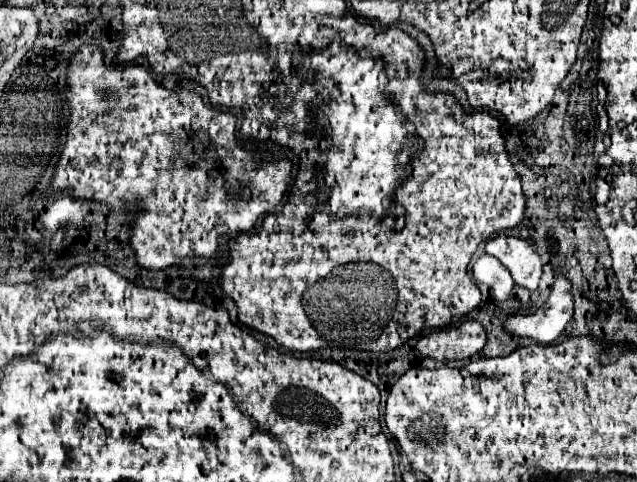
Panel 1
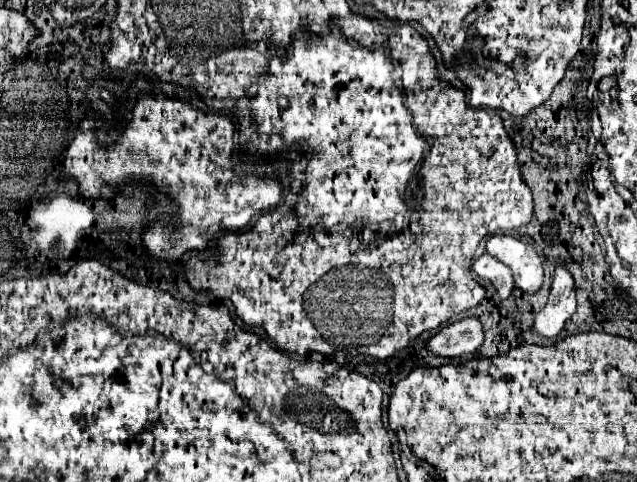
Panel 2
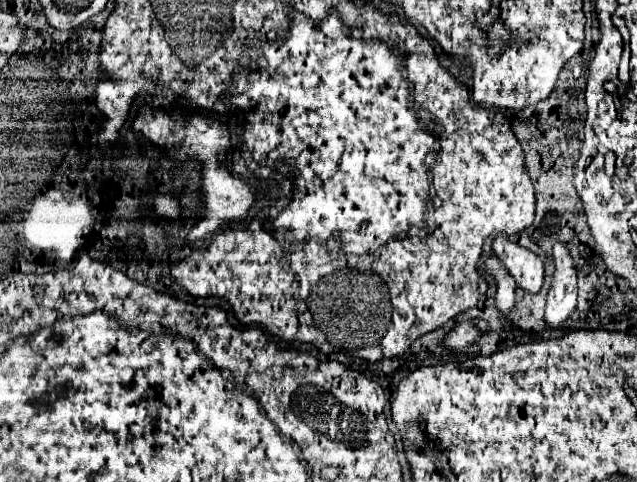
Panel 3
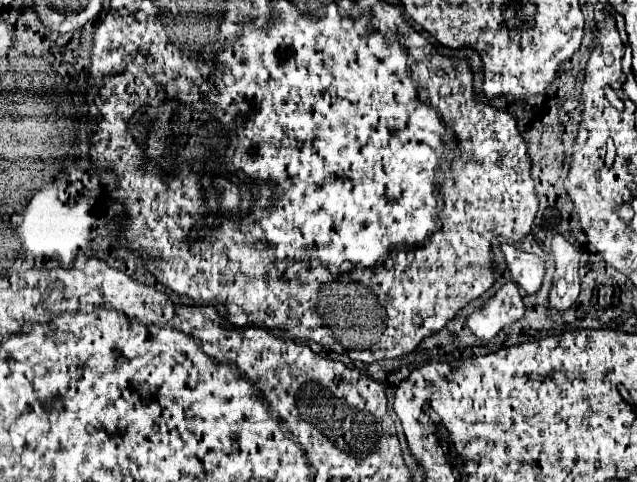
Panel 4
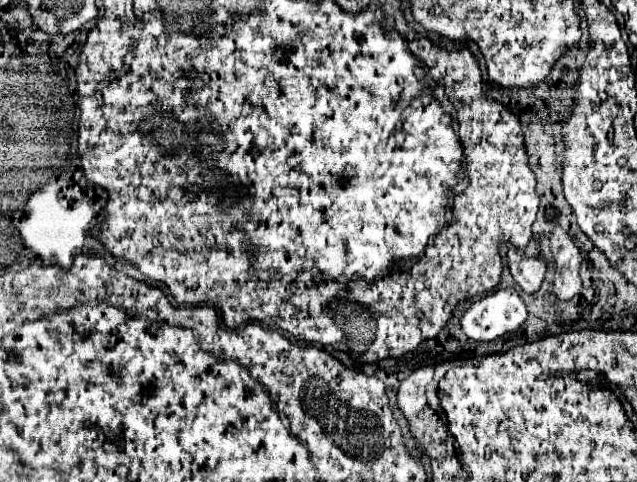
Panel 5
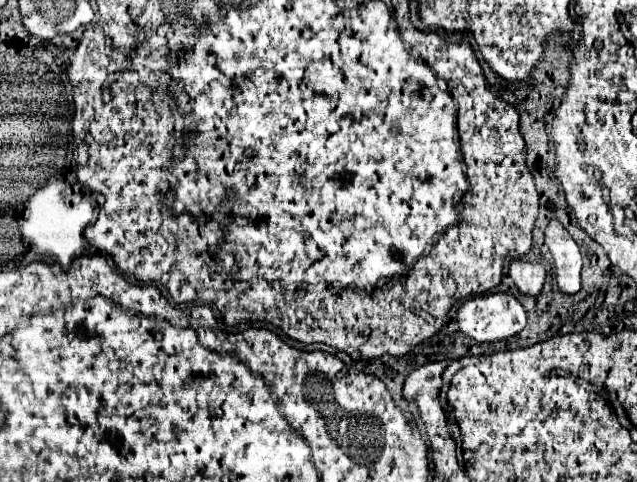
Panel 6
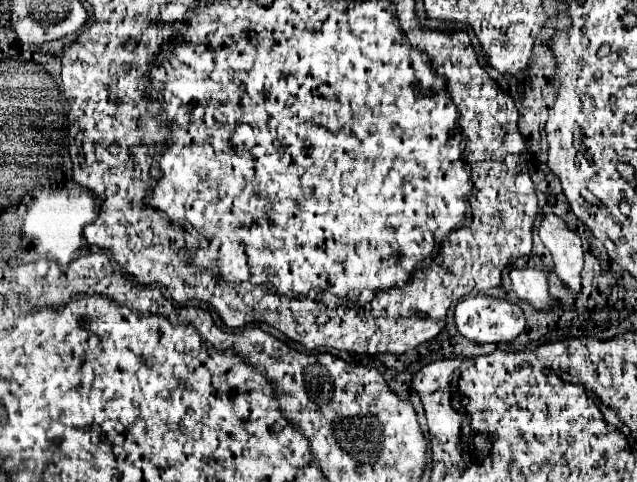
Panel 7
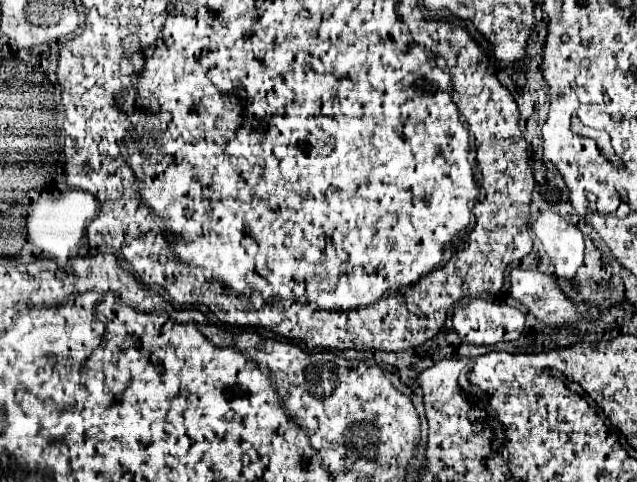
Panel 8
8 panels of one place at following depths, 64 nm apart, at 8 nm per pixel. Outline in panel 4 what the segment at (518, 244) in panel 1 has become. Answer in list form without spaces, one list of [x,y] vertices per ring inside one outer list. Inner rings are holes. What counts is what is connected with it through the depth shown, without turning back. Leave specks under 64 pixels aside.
[[[500,244],[500,250],[514,282],[522,286],[528,294],[536,294],[542,286],[544,262],[530,252],[514,248],[512,244]]]

